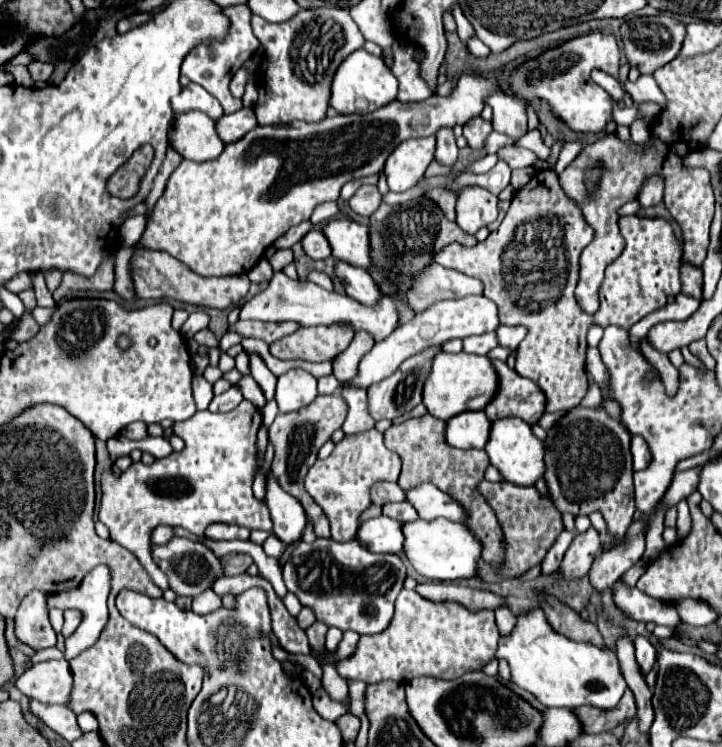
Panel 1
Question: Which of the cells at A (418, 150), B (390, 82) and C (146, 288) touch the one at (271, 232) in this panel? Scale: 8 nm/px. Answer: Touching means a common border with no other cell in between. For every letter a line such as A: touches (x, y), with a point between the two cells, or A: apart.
A: touches (404, 141)
B: touches (370, 111)
C: touches (187, 265)

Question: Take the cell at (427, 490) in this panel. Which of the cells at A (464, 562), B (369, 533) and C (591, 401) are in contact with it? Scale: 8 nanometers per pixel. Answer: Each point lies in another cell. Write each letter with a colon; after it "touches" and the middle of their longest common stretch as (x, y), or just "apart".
A: touches (443, 518)
B: apart
C: apart

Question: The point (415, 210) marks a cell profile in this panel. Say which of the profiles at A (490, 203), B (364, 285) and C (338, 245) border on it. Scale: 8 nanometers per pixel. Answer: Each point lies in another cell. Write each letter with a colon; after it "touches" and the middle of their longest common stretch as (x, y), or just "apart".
A: touches (463, 228)
B: touches (377, 283)
C: touches (372, 248)

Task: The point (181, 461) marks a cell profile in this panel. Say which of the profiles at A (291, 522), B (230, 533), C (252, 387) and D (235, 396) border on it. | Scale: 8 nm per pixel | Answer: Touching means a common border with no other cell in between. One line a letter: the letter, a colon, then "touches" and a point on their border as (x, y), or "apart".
A: touches (269, 515)
B: touches (226, 523)
C: touches (252, 404)
D: touches (226, 411)

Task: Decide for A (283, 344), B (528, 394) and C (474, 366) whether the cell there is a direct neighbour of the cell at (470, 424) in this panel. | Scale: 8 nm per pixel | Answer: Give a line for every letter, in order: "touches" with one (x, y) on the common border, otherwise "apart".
A: apart
B: touches (487, 415)
C: touches (465, 411)

